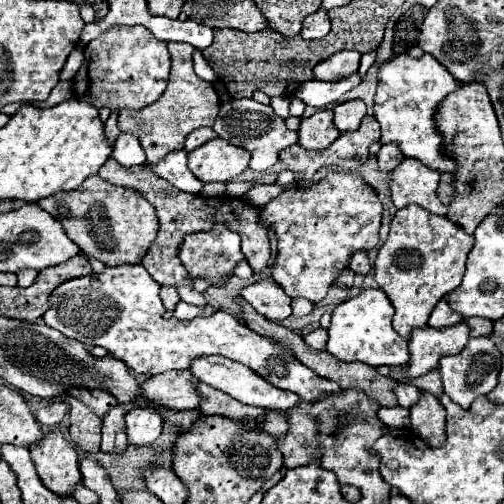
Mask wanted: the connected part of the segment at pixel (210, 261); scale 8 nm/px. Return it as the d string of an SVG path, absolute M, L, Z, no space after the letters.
M213 228L211 232L187 234L185 240L183 240L183 246L179 250L179 258L181 258L181 262L183 262L189 276L207 278L207 280L211 280L213 286L223 286L223 282L229 276L233 276L235 266L243 260L239 234L235 234L227 228Z

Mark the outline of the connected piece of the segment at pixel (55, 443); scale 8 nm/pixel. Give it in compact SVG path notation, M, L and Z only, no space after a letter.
M51 432L39 448L31 448L37 474L45 488L57 496L71 496L83 480L79 470L79 454L63 438L61 432Z

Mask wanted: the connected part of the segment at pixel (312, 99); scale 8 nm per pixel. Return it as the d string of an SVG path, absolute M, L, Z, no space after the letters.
M351 74L349 78L337 80L337 82L321 82L321 80L309 80L307 84L299 86L299 92L295 92L297 98L301 98L307 106L323 108L327 104L337 102L345 92L357 88L361 82L359 74Z

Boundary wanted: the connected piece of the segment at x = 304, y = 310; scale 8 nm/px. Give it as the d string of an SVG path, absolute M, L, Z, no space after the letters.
M293 298L293 316L305 316L313 310L313 304L305 298Z

